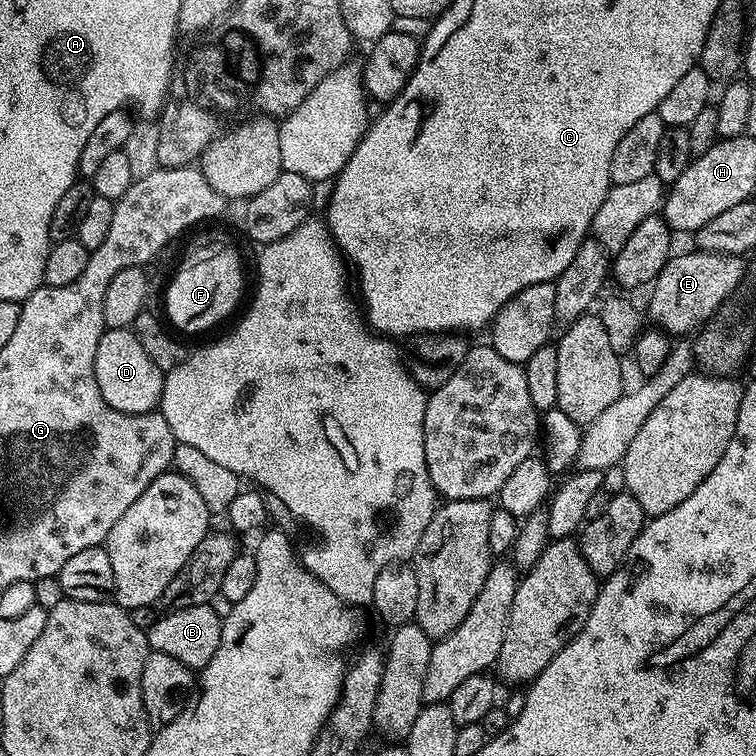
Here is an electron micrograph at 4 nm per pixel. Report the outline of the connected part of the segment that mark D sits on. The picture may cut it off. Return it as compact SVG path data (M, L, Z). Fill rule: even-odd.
M105 328L94 358L94 378L111 408L131 416L155 413L160 406L165 375L150 362L150 354L142 350L142 342L138 342L131 328Z

